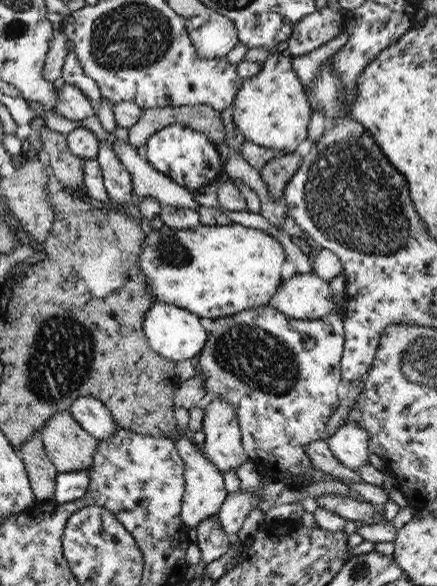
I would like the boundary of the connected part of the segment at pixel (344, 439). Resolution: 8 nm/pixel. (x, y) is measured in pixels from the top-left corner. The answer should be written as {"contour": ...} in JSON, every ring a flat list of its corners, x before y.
{"contour":[[345,419,337,430,325,440,328,450,342,466,357,472,357,469,367,464,368,450,367,434,357,425,357,422]]}

